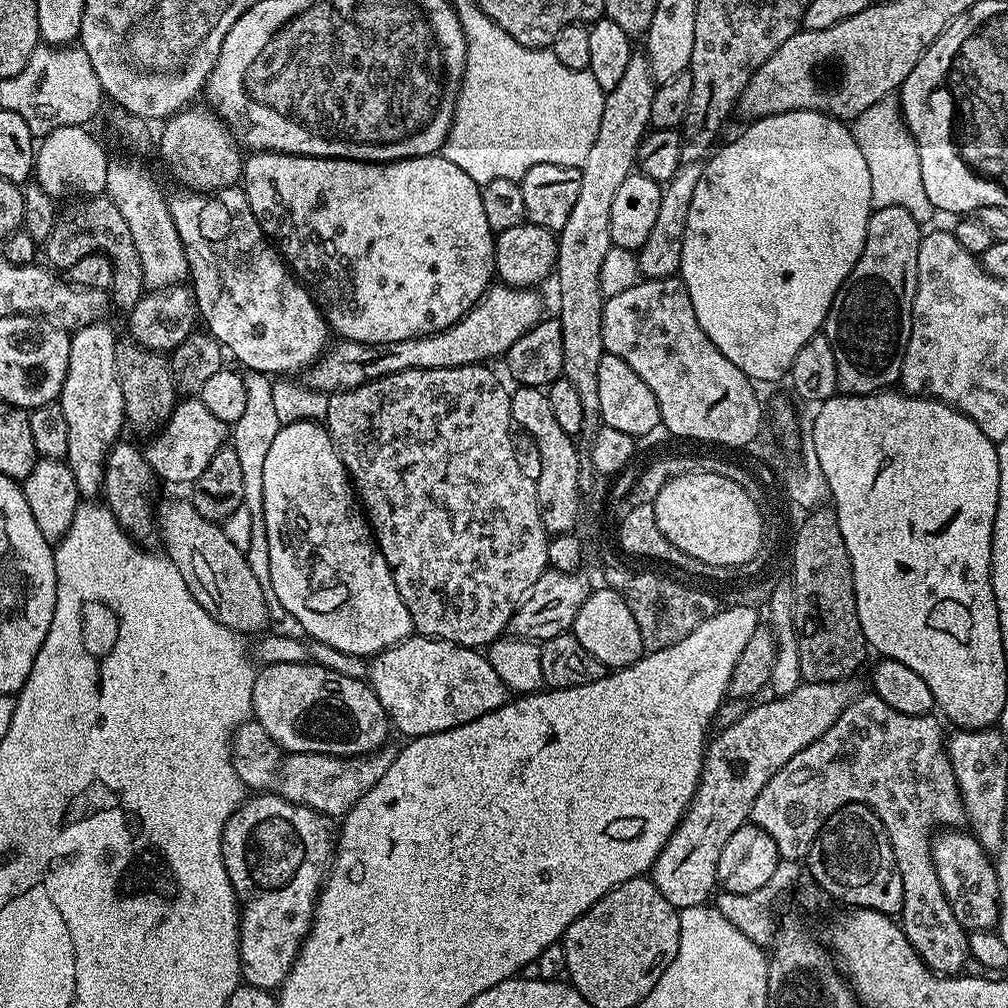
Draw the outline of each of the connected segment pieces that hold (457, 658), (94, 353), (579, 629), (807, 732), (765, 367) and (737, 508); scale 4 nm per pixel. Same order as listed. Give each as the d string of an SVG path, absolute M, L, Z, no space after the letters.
M419 634L408 636L393 648L387 648L385 652L379 652L371 657L367 667L367 683L378 698L378 702L382 702L384 711L390 717L391 727L395 731L397 728L404 738L438 734L465 725L466 722L476 721L482 714L492 713L502 707L510 696L505 683L481 651L458 646L454 642L432 640Z
M105 322L87 324L71 333L70 366L66 370L66 382L62 382L59 404L62 414L66 414L66 426L70 429L70 446L68 447L67 463L72 466L74 482L78 482L81 497L96 498L101 495L104 487L104 463L112 445L117 443L119 434L126 428L124 419L124 395L118 382L118 366L116 365L116 345L118 337L110 325Z
M600 586L600 589L589 591L586 602L578 610L570 629L572 635L604 664L605 669L615 670L625 668L638 662L645 655L646 649L642 642L642 634L638 630L638 622L634 622L634 614L630 614L630 606L613 588Z
M851 679L829 684L801 682L790 694L768 698L765 704L755 703L746 714L742 714L742 718L738 718L738 722L734 722L734 726L717 731L711 737L704 753L700 785L696 788L694 798L688 803L680 825L674 830L674 834L670 834L666 846L650 869L650 879L658 886L666 902L679 910L711 901L712 891L717 891L718 888L718 858L721 857L722 848L736 830L749 823L754 798L762 794L762 786L766 786L766 782L770 782L770 778L774 778L774 774L778 774L778 770L782 770L782 766L786 766L786 762L790 762L794 754L806 750L806 746L822 738L822 734L826 734L826 730L834 726L838 714L842 714L842 710L846 710L846 706L858 695L858 689L852 683Z
M787 112L762 116L749 124L752 125L737 140L730 141L725 148L717 147L703 165L698 186L694 186L694 198L690 198L690 214L686 214L686 234L682 238L682 262L678 275L690 294L690 302L694 302L694 318L698 318L698 326L706 330L706 338L710 338L710 342L714 342L714 346L718 346L718 350L722 350L722 354L726 354L726 358L730 358L730 362L734 362L734 366L738 366L738 370L742 370L749 380L759 382L780 380L783 376L785 379L792 371L798 350L802 350L802 346L806 346L806 342L823 329L824 319L838 290L862 254L868 219L873 214L874 205L870 170L847 123L820 112Z
M683 474L668 480L653 504L658 529L669 542L691 558L710 566L734 567L750 562L758 554L764 540L766 519L760 513L761 505L750 498L742 486L719 474Z

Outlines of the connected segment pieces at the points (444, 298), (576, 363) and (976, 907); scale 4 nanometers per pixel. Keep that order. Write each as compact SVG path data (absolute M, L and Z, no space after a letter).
M252 152L245 159L244 175L242 177L242 187L246 198L250 202L250 210L254 210L254 218L258 218L258 226L264 231L265 237L274 245L277 252L286 261L287 267L291 269L297 280L314 294L314 299L320 306L320 311L324 313L324 319L328 322L328 327L333 333L337 332L337 337L362 342L363 344L385 344L386 342L402 342L411 336L429 336L435 332L443 332L445 328L454 326L473 308L484 293L488 291L496 276L496 263L494 262L494 246L496 241L490 222L486 222L486 210L482 206L481 185L470 178L470 174L458 170L454 162L450 162L443 154L433 154L430 156L412 156L409 160L390 160L386 164L370 164L363 160L335 160L332 156L290 156L287 152Z
M633 54L630 64L622 73L618 86L604 97L602 110L602 126L598 126L598 138L594 138L594 146L586 158L582 174L582 186L578 190L578 202L574 202L574 210L570 210L570 219L558 233L556 245L556 266L554 280L560 283L560 329L562 330L562 366L563 379L569 380L578 390L578 398L582 398L582 414L584 415L584 432L595 433L601 427L600 407L598 406L598 362L604 357L602 342L602 310L605 296L600 292L599 274L602 262L605 262L606 252L612 247L610 238L610 205L614 202L614 193L628 176L633 175L638 164L640 144L650 128L650 102L654 102L657 82L651 76L650 66L644 54Z
M940 830L931 837L932 862L942 882L942 894L954 910L954 918L966 930L986 931L997 927L1000 916L1000 887L996 865L976 841L976 837L964 830Z

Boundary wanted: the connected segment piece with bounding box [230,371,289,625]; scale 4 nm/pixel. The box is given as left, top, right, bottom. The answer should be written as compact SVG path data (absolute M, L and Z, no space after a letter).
M266 372L243 373L246 384L246 410L238 422L230 428L230 447L238 454L242 466L242 494L244 495L244 509L250 510L248 517L248 547L246 555L250 562L250 570L254 570L254 578L258 578L258 586L262 586L262 598L266 600L266 610L269 621L273 625L289 619L288 611L278 602L278 593L270 586L270 542L266 538L266 518L264 517L264 499L262 498L262 469L266 463L266 454L270 445L278 435L282 426L273 407L273 391L269 383L270 376Z

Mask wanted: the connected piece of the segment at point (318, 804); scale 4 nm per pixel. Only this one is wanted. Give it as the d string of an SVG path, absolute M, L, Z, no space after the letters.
M391 746L377 748L367 756L327 756L317 752L294 752L280 762L278 795L291 804L312 808L322 816L342 818L390 770L397 749Z

